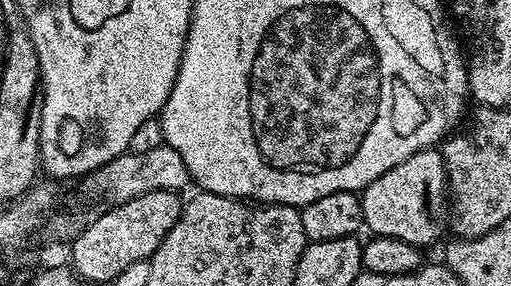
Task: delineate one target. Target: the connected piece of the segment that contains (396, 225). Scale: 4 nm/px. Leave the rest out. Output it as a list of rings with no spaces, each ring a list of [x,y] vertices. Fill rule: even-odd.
[[[432,147],[409,155],[409,159],[366,185],[359,202],[363,208],[363,224],[376,237],[401,239],[420,247],[441,240],[443,232],[449,229],[449,186],[442,152]]]

